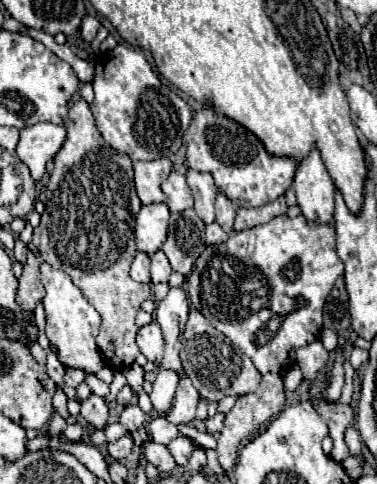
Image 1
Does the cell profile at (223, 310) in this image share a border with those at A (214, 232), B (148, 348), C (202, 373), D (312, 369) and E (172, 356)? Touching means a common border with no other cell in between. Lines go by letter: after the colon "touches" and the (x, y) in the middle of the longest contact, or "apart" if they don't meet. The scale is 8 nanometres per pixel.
A: touches (220, 242)
B: apart
C: touches (228, 339)
D: touches (303, 346)
E: touches (186, 296)

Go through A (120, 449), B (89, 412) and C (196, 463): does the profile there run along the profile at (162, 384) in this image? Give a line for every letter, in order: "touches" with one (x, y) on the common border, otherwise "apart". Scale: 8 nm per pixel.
A: apart
B: apart
C: apart

